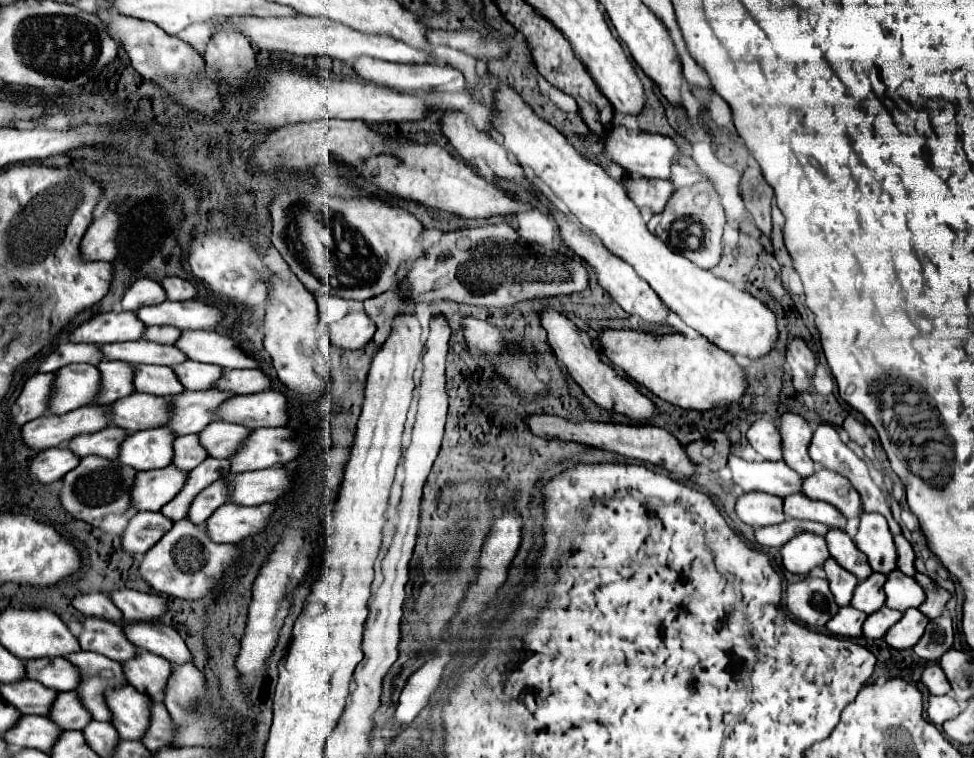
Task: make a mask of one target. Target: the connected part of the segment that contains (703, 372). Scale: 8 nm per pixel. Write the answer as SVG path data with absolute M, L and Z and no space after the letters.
M603 329L597 337L597 343L603 351L603 355L617 367L621 367L633 381L647 387L651 393L661 397L663 401L669 401L671 405L679 405L683 409L697 409L707 411L713 407L725 407L745 393L745 379L743 369L735 361L733 355L719 351L713 343L707 343L707 339L687 339L681 333L649 333L639 329Z

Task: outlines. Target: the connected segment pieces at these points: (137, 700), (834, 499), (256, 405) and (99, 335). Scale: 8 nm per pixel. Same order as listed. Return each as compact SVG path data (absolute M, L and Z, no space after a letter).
M125 685L107 691L107 703L113 713L113 727L119 731L121 739L135 739L147 731L147 723L151 721L151 699L147 695L135 691L135 687Z
M823 469L807 477L803 481L803 495L807 495L809 499L831 503L847 519L859 517L863 513L863 503L855 487L851 487L851 483L843 475L829 471L829 469Z
M279 391L237 395L219 407L219 419L241 423L251 429L285 427L289 421L289 399Z
M121 311L121 313L101 313L93 319L79 325L69 339L73 343L95 343L107 345L115 341L137 341L143 337L145 323L137 319L137 313Z

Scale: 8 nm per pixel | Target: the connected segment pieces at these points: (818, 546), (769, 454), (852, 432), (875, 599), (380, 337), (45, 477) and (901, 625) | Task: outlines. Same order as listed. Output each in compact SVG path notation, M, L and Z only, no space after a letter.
M799 533L781 547L781 555L785 569L797 575L807 575L811 569L821 567L825 559L829 559L825 539L815 533Z
M759 419L747 431L747 439L755 451L759 451L767 461L779 461L781 453L781 439L779 439L779 425L769 419Z
M849 415L849 417L845 419L845 423L843 423L843 429L849 433L849 439L855 441L857 445L861 445L861 447L871 445L871 439L869 439L867 433L865 433L865 425L859 423L855 417Z
M873 573L869 579L861 581L855 589L851 605L867 615L881 609L885 605L885 595L883 595L885 581L887 581L887 577L883 573Z
M387 291L379 297L373 297L373 299L367 299L363 305L365 305L365 311L369 313L369 317L375 321L377 325L377 333L373 337L373 343L377 345L377 349L385 343L385 339L389 337L389 331L391 331L391 321L393 321L393 311L397 311L399 307L399 301L401 299L401 293L395 291Z
M51 447L47 451L41 451L31 461L31 475L41 483L53 483L63 479L71 469L79 465L79 455L67 451L65 447Z
M907 609L903 613L903 619L889 629L889 633L885 635L885 641L893 649L911 649L925 633L927 623L929 619L919 609Z

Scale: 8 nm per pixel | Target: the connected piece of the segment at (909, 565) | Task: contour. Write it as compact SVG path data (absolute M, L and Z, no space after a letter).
M897 535L895 545L897 545L897 555L899 555L899 569L907 575L915 575L917 569L915 569L915 553L913 553L911 543L903 535Z

